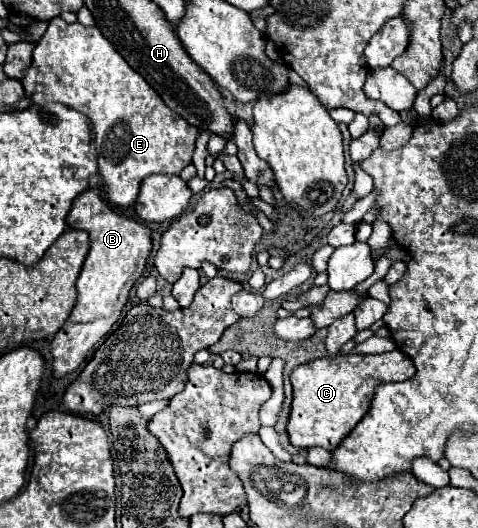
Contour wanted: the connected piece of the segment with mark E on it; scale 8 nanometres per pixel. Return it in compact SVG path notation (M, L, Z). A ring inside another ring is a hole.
M52 18L48 30L34 48L32 64L24 70L22 84L26 96L42 106L46 102L58 102L86 114L94 124L98 174L106 192L108 204L116 208L128 208L136 202L140 184L150 174L180 174L192 164L192 152L198 138L198 128L190 126L182 116L170 110L164 100L144 82L144 78L128 66L128 62L114 50L114 46L102 36L98 28L86 28L78 22L68 24L62 18Z

